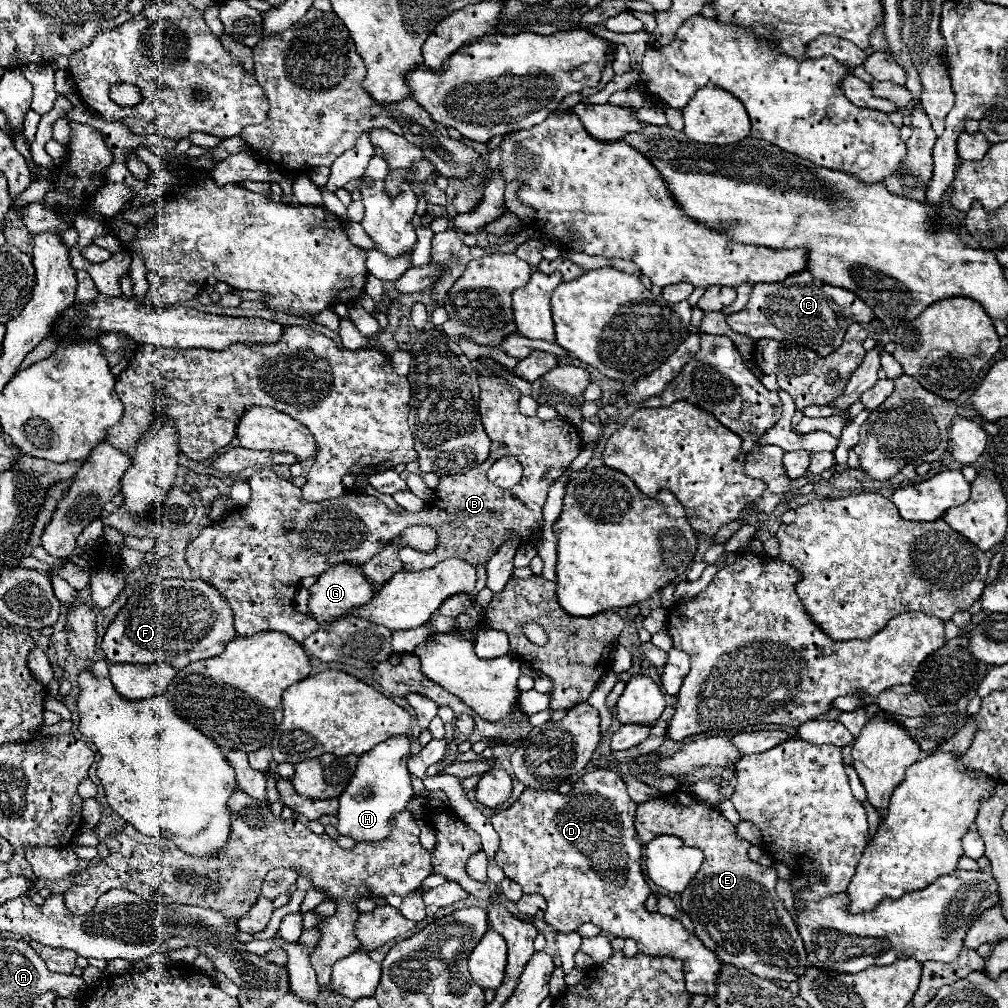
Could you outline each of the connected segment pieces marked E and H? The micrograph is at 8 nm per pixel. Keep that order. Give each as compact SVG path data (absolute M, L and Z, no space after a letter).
M674 791L660 799L646 801L636 809L636 831L642 843L650 843L654 835L674 835L680 837L686 845L698 847L704 851L704 863L690 885L682 891L682 909L694 923L694 933L704 945L714 951L722 963L730 963L738 969L744 969L756 977L768 981L798 981L808 969L808 959L804 951L804 943L798 935L796 923L792 915L786 911L782 901L776 895L776 871L772 867L762 867L748 859L750 843L736 833L736 827L716 809L706 803L696 801L686 791Z
M398 735L388 739L358 759L354 777L346 791L340 797L340 811L338 811L338 833L352 837L354 841L382 841L390 835L394 825L394 817L406 809L408 801L412 799L412 781L408 771L408 757L410 757L412 739L408 735Z

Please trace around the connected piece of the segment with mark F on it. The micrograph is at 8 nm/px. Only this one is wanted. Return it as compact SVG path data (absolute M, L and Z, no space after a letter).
M158 579L138 589L106 629L102 651L110 663L166 661L182 669L192 661L210 659L224 651L236 637L228 601L202 579Z

